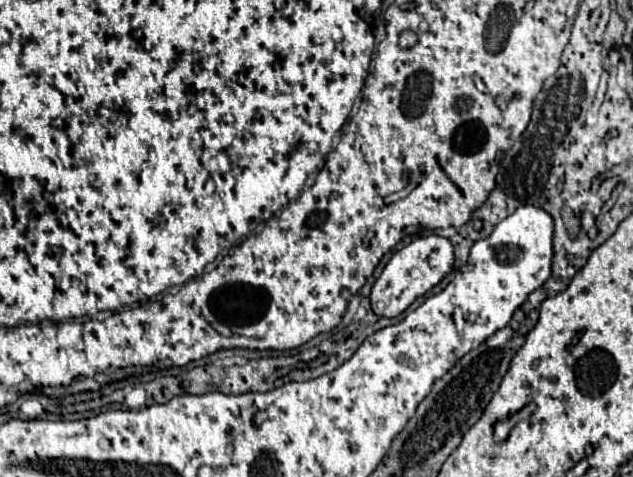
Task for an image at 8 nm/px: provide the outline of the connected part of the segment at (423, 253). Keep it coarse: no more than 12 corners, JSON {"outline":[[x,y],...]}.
{"outline":[[415,238],[371,290],[377,316],[395,318],[453,270],[453,246]]}

